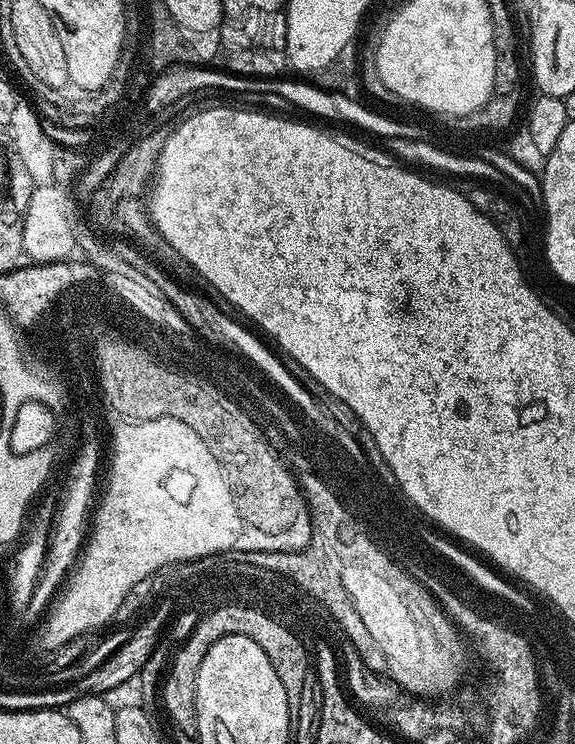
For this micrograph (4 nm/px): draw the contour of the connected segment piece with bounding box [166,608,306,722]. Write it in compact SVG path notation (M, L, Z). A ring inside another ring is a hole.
M224 608L221 609L221 613L212 613L212 616L209 616L208 620L205 620L204 624L196 629L196 635L189 640L187 647L179 645L175 649L166 675L171 680L196 680L198 666L202 666L202 658L206 658L210 646L230 634L252 636L254 642L258 642L258 646L262 646L262 650L266 650L266 654L274 666L274 674L278 674L278 678L282 678L282 687L286 690L288 707L292 710L293 721L300 722L300 719L306 714L306 708L300 702L300 689L303 687L305 667L304 652L301 651L300 644L289 636L284 628L277 627L277 624L272 624L272 620L265 619L265 616L249 611L248 608Z

